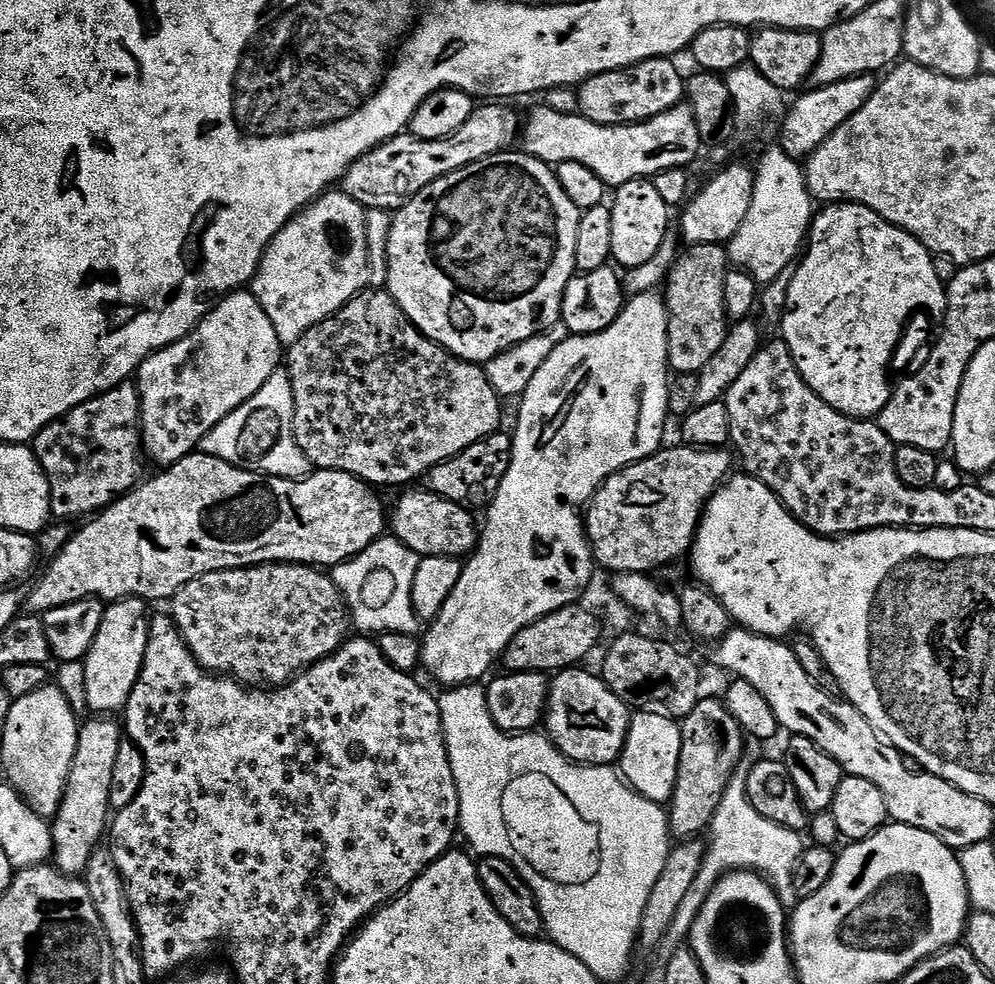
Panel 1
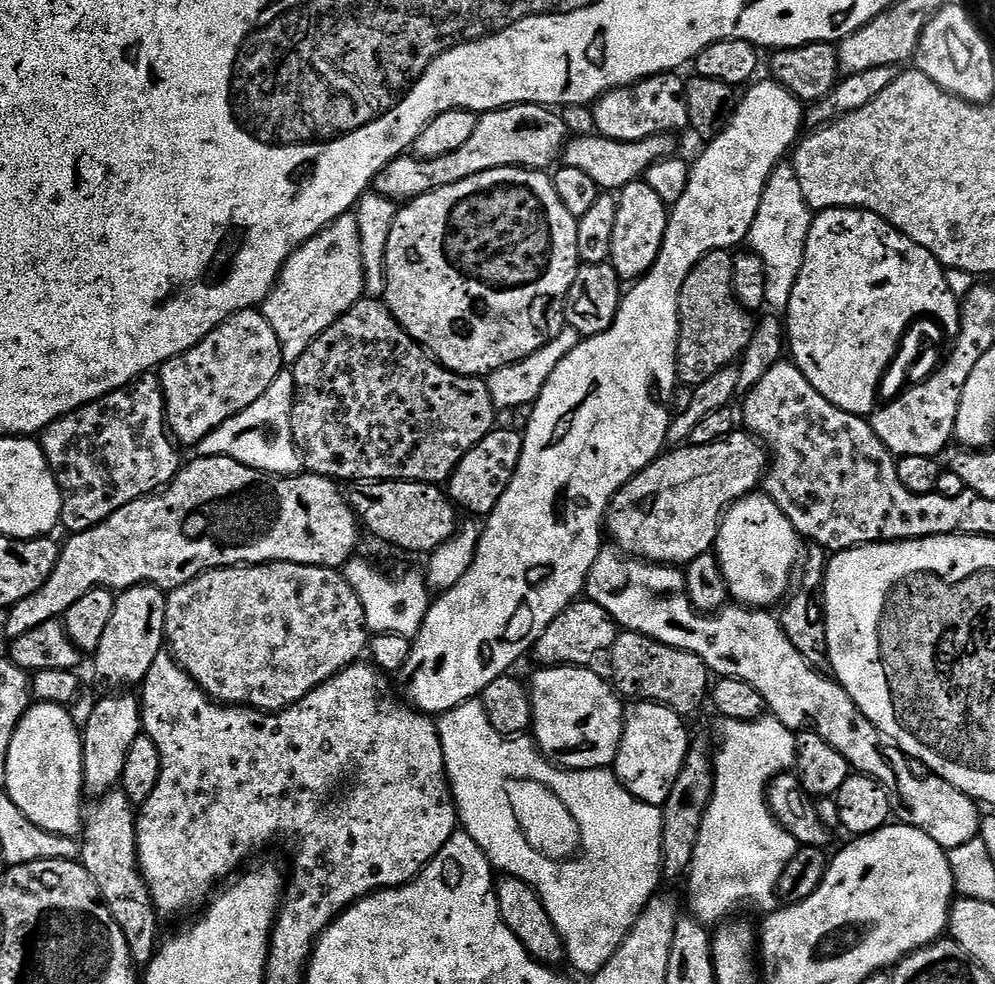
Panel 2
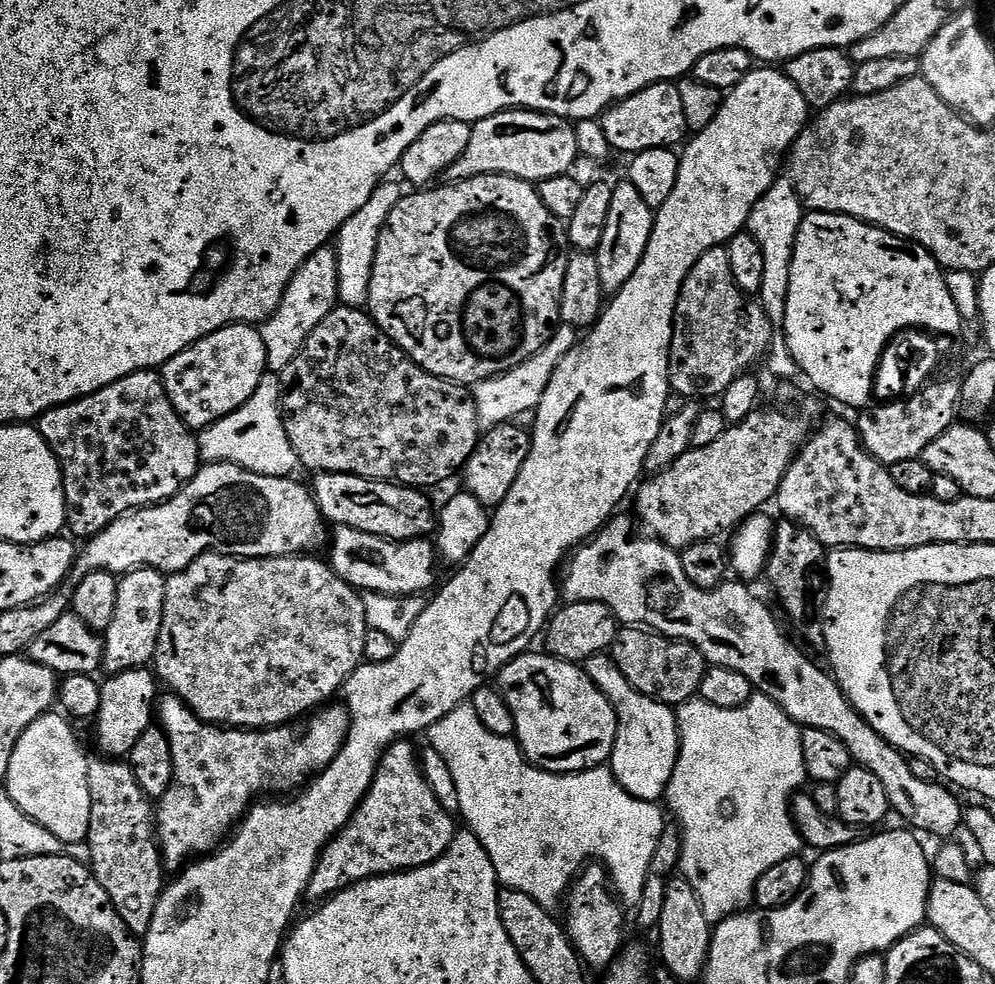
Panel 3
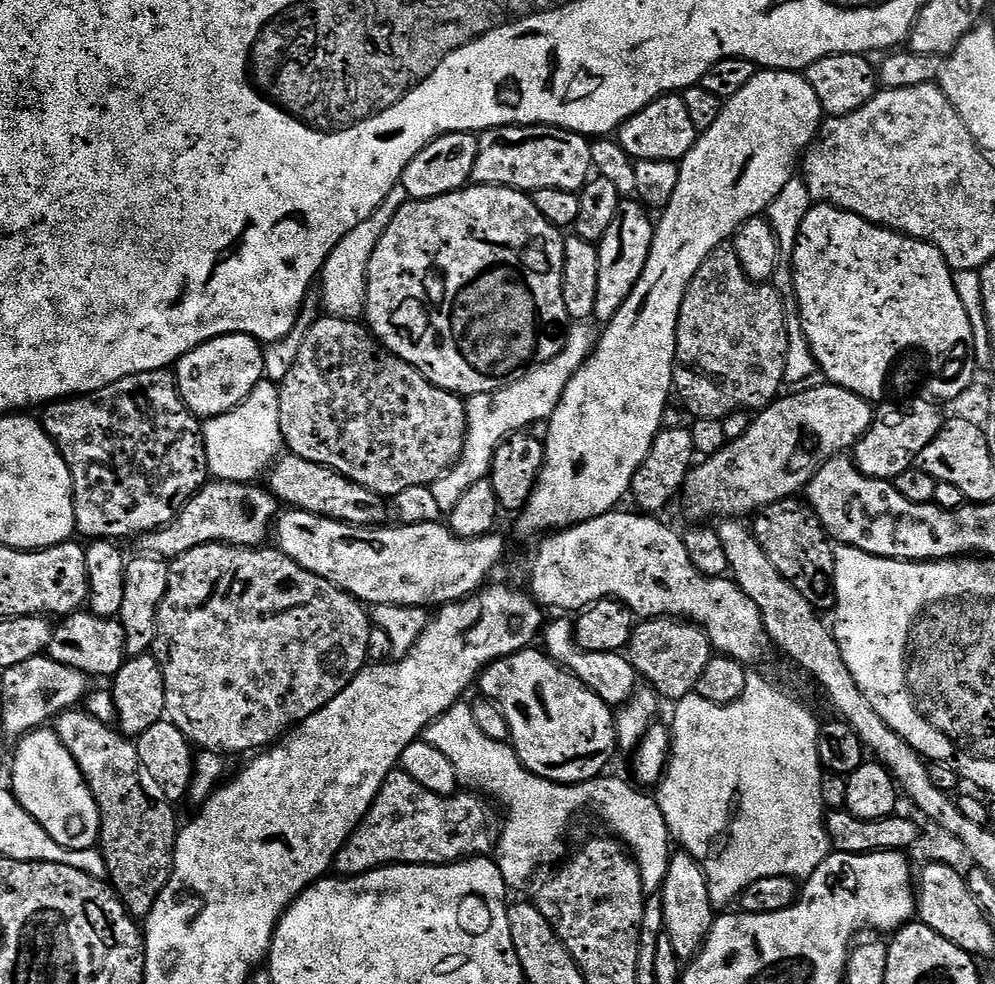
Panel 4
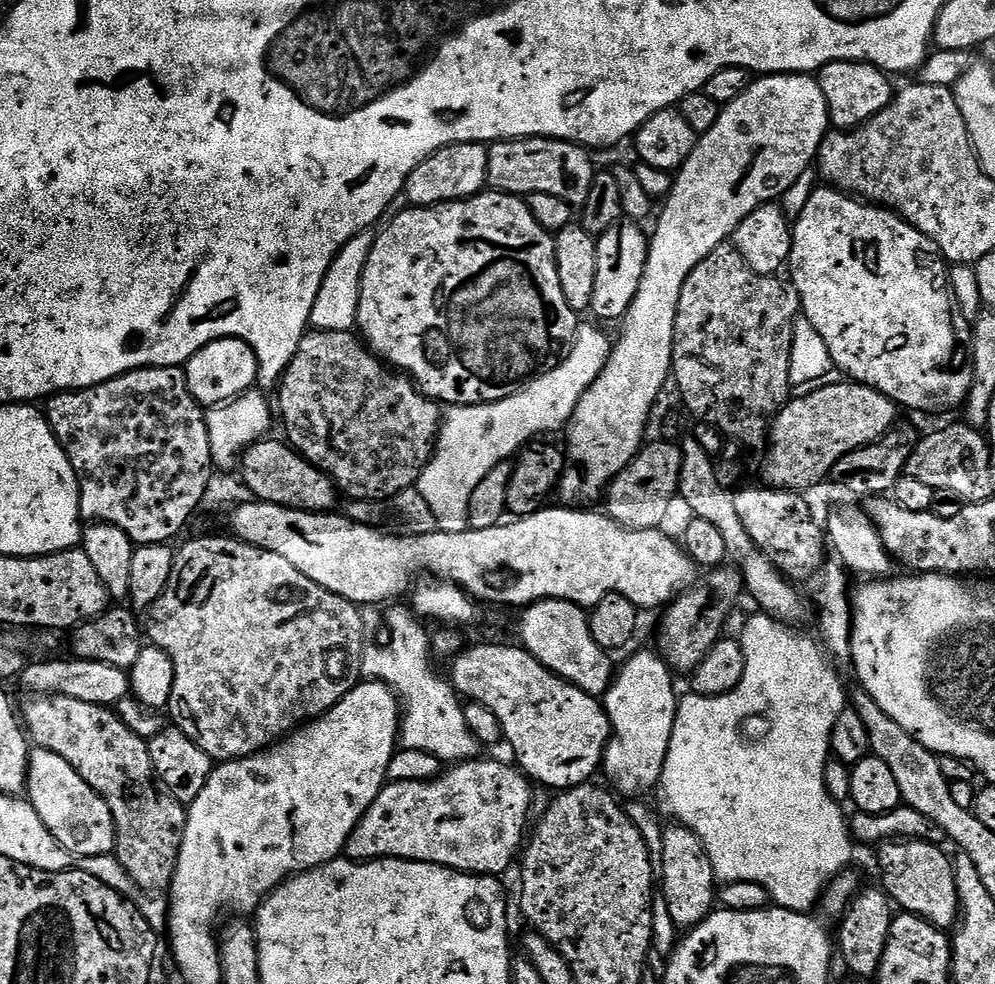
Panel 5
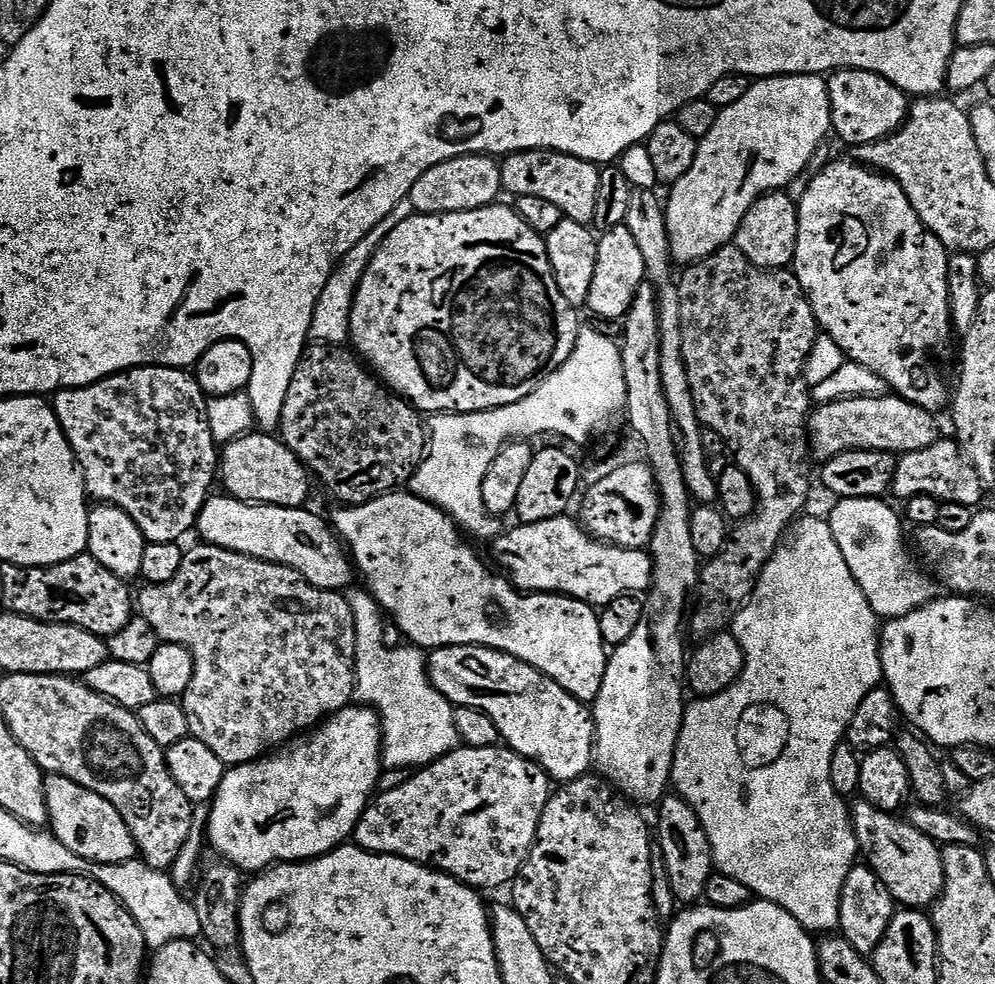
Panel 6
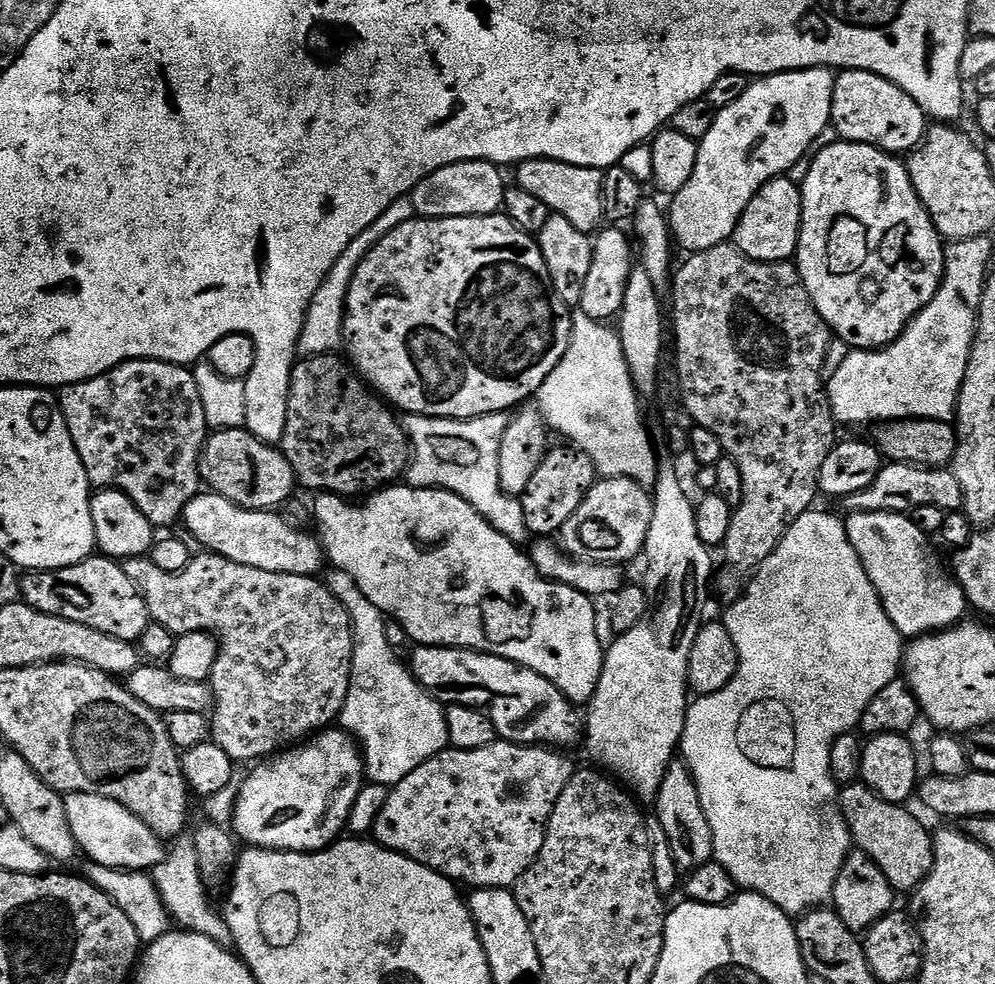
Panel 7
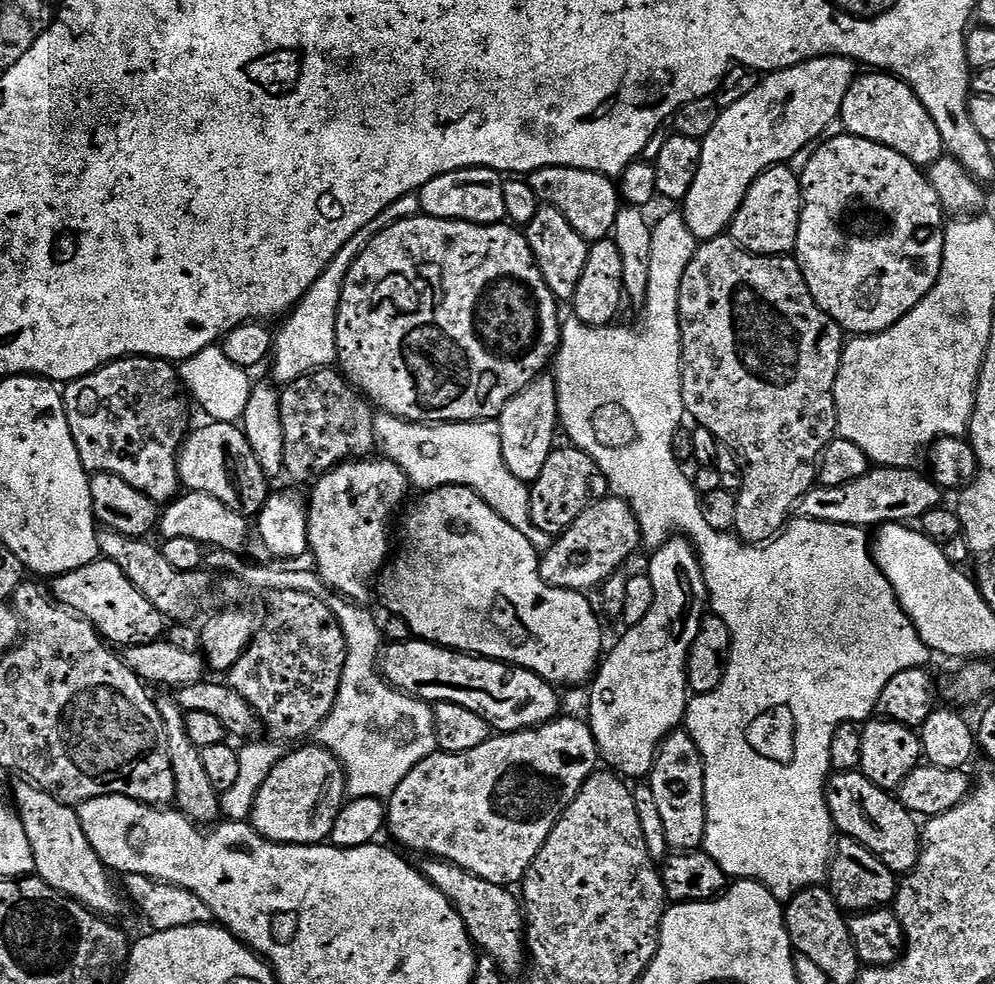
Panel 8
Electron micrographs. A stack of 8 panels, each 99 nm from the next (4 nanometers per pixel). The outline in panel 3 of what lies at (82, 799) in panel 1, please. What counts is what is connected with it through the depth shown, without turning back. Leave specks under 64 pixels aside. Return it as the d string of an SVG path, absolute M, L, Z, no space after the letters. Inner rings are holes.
M147 667L131 668L107 677L100 685L100 705L94 721L94 737L105 757L127 758L138 738L154 724L154 709L158 704L158 680Z

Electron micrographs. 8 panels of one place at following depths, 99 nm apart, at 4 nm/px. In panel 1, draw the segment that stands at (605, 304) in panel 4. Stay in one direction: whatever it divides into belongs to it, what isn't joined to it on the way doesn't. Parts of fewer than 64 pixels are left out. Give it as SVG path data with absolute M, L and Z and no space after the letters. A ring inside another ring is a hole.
M648 178L626 182L615 189L614 195L616 195L616 201L611 201L610 204L613 220L611 259L621 269L629 270L649 262L650 258L658 252L663 238L670 229L670 223L668 223L670 209L666 202L662 202L655 183Z

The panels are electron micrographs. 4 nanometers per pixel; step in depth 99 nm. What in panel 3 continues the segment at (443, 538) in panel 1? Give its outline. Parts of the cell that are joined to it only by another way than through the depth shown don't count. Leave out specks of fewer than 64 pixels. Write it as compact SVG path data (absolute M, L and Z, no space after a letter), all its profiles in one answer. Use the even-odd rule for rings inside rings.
M322 472L311 481L312 497L318 502L320 512L329 525L362 530L366 534L381 536L383 540L422 540L431 537L438 528L438 512L427 500L419 488L410 488L403 484L387 480L367 480L361 476Z

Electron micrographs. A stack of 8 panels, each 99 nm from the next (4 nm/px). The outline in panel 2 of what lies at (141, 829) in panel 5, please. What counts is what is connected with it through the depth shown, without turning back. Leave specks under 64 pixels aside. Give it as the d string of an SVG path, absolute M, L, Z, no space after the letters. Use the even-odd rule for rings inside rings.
M109 790L95 801L92 809L87 809L82 824L82 837L79 841L79 863L94 878L100 891L100 899L108 905L118 930L126 934L126 946L136 966L147 966L158 947L156 935L160 932L161 919L152 904L152 895L140 873L140 863L136 853L137 809L119 790Z

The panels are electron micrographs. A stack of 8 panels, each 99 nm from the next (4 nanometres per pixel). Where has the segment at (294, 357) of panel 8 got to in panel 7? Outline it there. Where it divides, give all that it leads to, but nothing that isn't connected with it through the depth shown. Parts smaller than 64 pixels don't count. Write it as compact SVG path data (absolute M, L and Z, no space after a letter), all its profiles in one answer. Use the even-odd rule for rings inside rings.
M398 199L378 218L374 218L374 222L370 222L370 226L366 226L366 230L362 230L362 234L358 234L358 238L354 238L354 242L350 242L350 246L346 246L346 250L342 250L342 258L338 258L338 262L334 262L334 266L330 270L330 274L326 274L322 286L318 286L318 294L314 294L308 314L304 318L304 329L300 335L299 351L301 353L323 356L335 353L336 347L344 344L344 310L348 302L350 282L354 278L358 266L366 258L366 254L370 254L370 250L374 250L374 246L378 246L378 242L383 236L390 234L390 230L402 226L415 216L416 211L411 199Z

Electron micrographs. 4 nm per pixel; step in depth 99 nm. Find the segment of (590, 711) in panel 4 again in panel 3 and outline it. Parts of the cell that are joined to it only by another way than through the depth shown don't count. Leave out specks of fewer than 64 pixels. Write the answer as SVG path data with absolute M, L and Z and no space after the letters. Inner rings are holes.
M536 650L516 656L498 673L500 697L514 714L514 739L524 751L525 760L547 772L585 772L587 768L607 765L612 758L616 741L616 715L610 702L594 686L583 667L567 660L558 660L551 654L539 656Z

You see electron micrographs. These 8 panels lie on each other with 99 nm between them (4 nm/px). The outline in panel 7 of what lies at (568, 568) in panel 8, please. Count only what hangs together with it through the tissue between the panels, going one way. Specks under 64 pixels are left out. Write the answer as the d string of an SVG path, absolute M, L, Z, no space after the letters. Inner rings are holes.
M609 476L597 479L591 490L582 498L582 506L574 510L570 522L560 527L558 544L573 560L589 560L592 564L623 565L623 560L632 560L641 555L646 542L646 534L650 530L650 518L652 517L653 497L633 480L627 480L621 476Z

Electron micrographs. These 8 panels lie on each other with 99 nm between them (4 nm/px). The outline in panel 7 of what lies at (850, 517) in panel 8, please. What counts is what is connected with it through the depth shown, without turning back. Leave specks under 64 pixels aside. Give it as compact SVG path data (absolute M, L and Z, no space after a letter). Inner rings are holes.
M888 462L881 467L878 478L866 490L858 490L858 494L843 497L845 513L855 512L899 512L911 513L918 506L938 506L945 513L959 512L963 509L962 486L958 486L958 478L948 468L925 468L918 464L905 464L903 462Z

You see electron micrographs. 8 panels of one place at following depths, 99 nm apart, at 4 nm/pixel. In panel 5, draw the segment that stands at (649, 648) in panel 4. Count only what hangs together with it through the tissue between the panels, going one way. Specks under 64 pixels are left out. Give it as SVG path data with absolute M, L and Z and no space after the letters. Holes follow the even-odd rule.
M721 566L707 573L708 584L693 586L677 596L663 609L664 617L660 620L660 657L668 663L673 674L691 674L710 654L710 650L725 635L724 627L728 624L728 615L736 604L740 592L745 591L744 575L736 566ZM701 587L701 588L700 588Z

